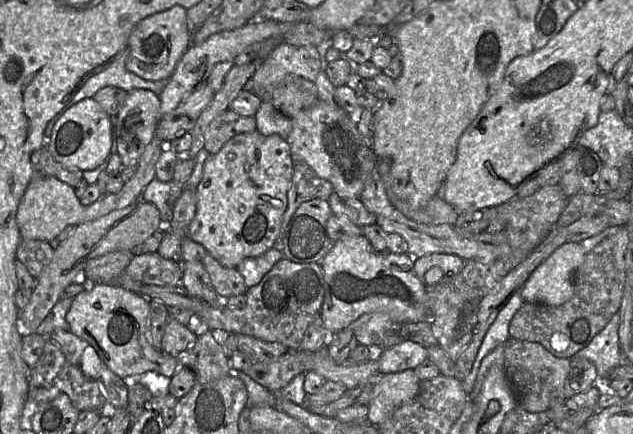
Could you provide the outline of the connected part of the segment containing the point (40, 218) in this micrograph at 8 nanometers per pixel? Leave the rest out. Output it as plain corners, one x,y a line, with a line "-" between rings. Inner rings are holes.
154,136
138,160
138,168
134,176
124,183
119,192
102,195
91,205
82,205
74,192
74,188
56,177
31,180
17,211
17,224
22,240
50,242
68,226
77,226
95,220
113,210
123,209
137,200
141,200
144,188
155,178
156,162
166,146
167,144

